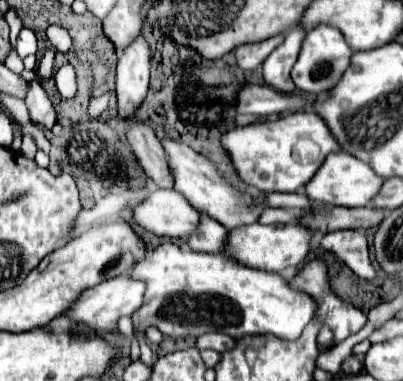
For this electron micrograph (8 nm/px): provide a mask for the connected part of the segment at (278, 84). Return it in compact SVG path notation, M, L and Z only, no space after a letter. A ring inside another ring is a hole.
M301 24L293 26L293 30L287 32L281 46L277 46L269 58L263 62L263 78L269 86L275 90L293 92L295 84L291 80L291 68L297 62L297 56L301 52L301 44L305 40L305 28Z

